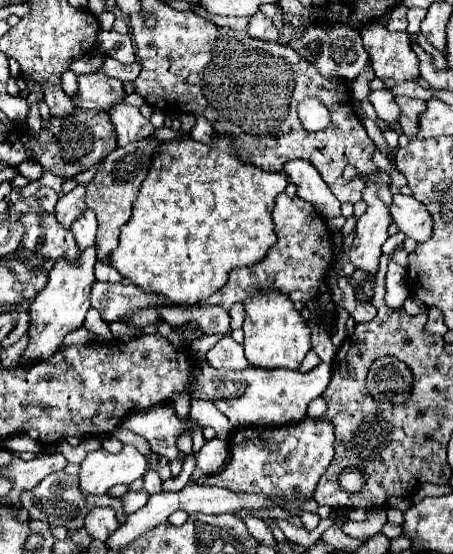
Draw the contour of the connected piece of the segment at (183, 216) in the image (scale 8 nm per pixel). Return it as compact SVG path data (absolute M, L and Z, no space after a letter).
M215 132L215 140L211 146L203 146L195 140L191 140L189 134L183 134L179 140L171 140L171 142L163 142L161 152L155 154L153 158L153 166L149 168L149 174L147 178L143 180L141 184L141 190L139 190L139 196L133 204L133 216L131 220L121 228L121 234L119 234L119 246L117 250L111 254L111 266L117 268L121 272L123 278L127 278L129 282L137 284L139 288L143 288L145 292L155 292L155 294L163 294L167 298L167 302L171 304L177 304L177 306L193 306L201 300L207 300L213 292L217 292L225 282L227 282L227 276L233 268L239 268L239 266L251 266L251 264L257 264L265 258L265 252L277 242L277 234L273 230L273 220L271 220L271 210L273 210L273 202L275 202L275 196L281 194L287 186L287 176L283 172L265 172L249 162L243 162L237 154L237 150L233 148L233 138L231 134L217 134Z

